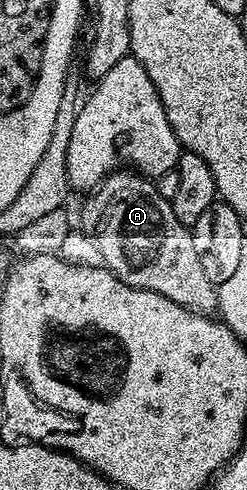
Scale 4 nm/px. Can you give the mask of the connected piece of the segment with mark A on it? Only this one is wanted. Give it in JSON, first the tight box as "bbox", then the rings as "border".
{"bbox":[80,170,217,314],"border":[[[119,170],[110,173],[97,188],[93,189],[85,197],[86,205],[82,208],[82,224],[80,224],[81,231],[85,232],[87,236],[93,237],[94,242],[99,250],[98,260],[109,270],[120,282],[124,282],[133,288],[140,290],[148,290],[160,294],[164,298],[168,298],[172,302],[179,304],[181,308],[188,309],[189,312],[197,312],[199,314],[213,313],[217,306],[217,287],[207,279],[207,275],[203,273],[203,269],[199,263],[199,257],[196,255],[196,247],[193,242],[193,234],[191,229],[186,228],[176,218],[176,214],[172,210],[169,200],[165,200],[157,193],[157,186],[153,179],[147,178],[133,170]]]}

